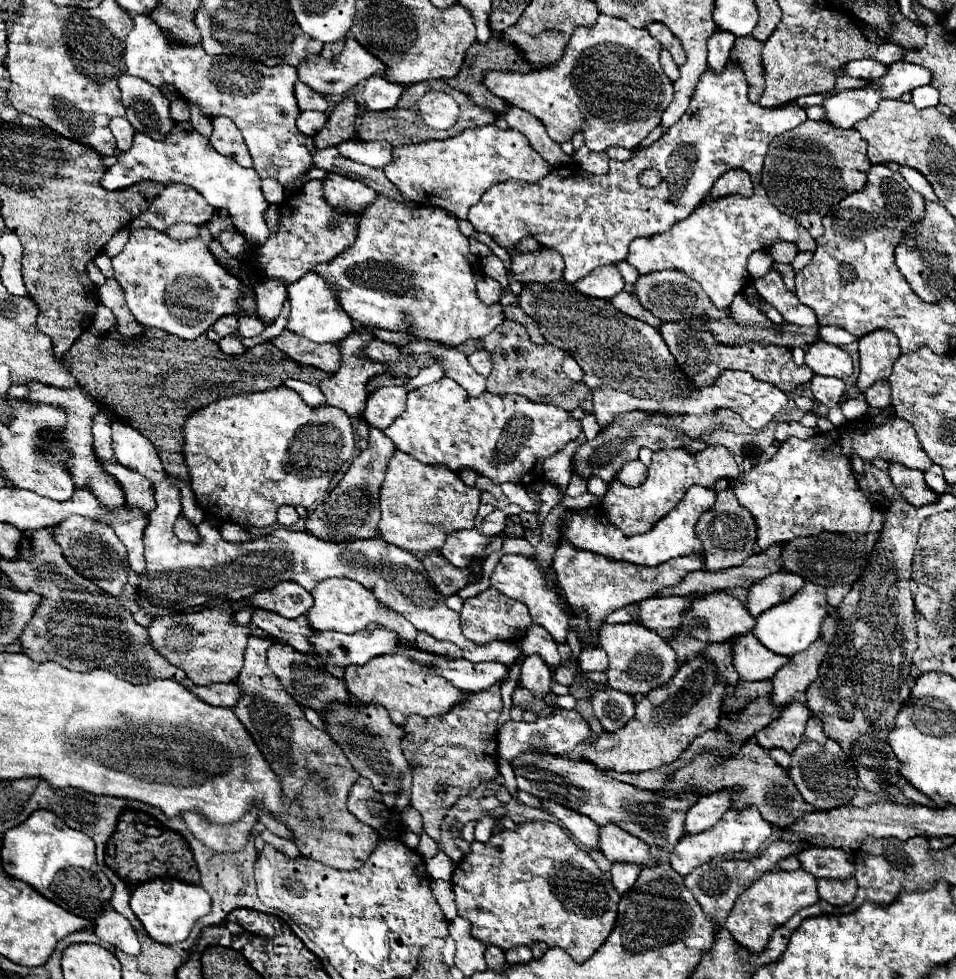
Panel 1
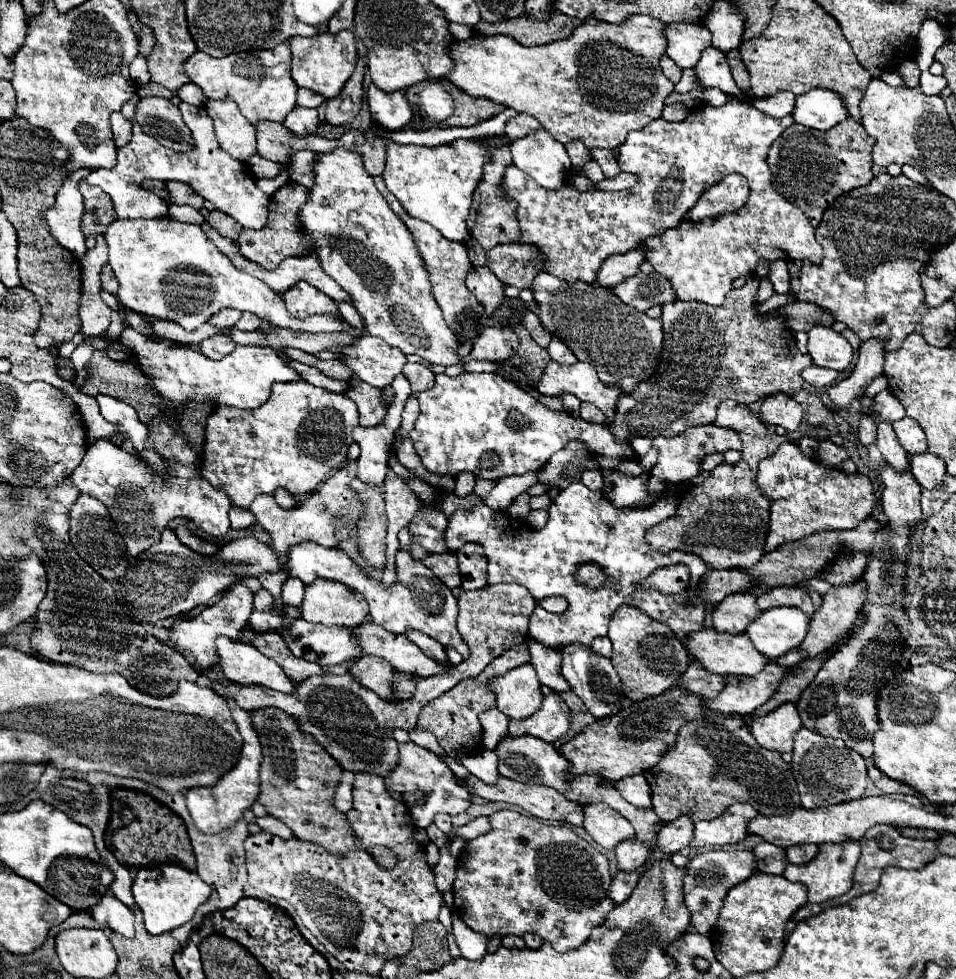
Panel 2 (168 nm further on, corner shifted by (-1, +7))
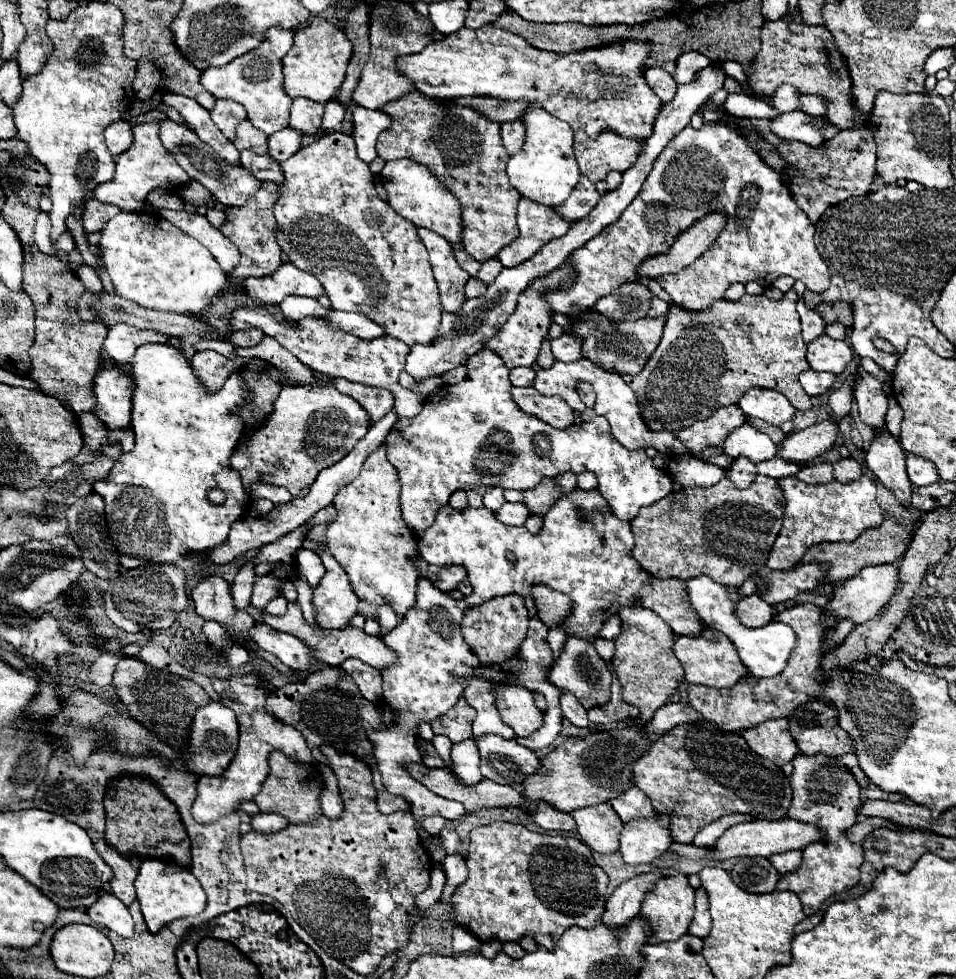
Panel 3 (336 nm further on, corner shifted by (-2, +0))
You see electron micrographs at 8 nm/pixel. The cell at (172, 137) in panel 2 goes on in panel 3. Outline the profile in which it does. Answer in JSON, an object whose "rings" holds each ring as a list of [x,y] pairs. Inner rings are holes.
{"rings":[[[170,118],[160,120],[158,124],[160,124],[160,140],[162,140],[164,148],[168,152],[172,152],[176,162],[194,180],[198,180],[202,186],[206,186],[212,192],[212,196],[216,200],[220,200],[222,204],[226,204],[226,206],[244,206],[248,202],[248,198],[254,196],[256,190],[260,190],[260,180],[258,178],[254,178],[244,168],[232,168],[228,162],[220,160],[218,154],[208,144],[204,144],[188,126],[184,126],[180,122],[174,122]]]}

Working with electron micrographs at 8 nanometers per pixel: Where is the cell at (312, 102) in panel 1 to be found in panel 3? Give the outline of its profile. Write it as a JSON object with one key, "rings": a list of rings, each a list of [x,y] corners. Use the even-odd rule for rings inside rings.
{"rings":[[[294,98],[290,112],[290,126],[302,130],[304,134],[314,134],[320,128],[324,106],[308,98]]]}

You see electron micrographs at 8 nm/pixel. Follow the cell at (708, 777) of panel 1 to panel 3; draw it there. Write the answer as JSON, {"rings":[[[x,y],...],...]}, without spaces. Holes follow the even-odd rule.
{"rings":[[[708,720],[680,724],[662,736],[658,736],[652,748],[634,764],[634,784],[646,792],[658,816],[670,818],[670,836],[674,842],[690,844],[694,836],[706,824],[718,820],[724,814],[740,812],[752,818],[782,820],[788,814],[792,802],[792,790],[782,768],[772,764],[772,760],[756,756],[736,732],[724,732]]]}

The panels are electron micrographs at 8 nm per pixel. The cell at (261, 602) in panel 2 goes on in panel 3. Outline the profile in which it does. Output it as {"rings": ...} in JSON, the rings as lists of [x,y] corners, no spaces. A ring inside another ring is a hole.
{"rings":[[[262,576],[254,584],[254,594],[252,594],[252,606],[254,608],[265,608],[270,600],[276,596],[282,596],[282,591],[278,580],[274,576]]]}

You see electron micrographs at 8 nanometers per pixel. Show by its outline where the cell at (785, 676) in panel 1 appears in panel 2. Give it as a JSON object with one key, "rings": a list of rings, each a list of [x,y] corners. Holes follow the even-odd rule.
{"rings":[[[863,579],[849,583],[849,585],[833,585],[829,589],[829,593],[823,595],[823,605],[819,611],[815,611],[815,615],[809,623],[807,637],[805,637],[803,645],[799,647],[799,651],[803,651],[807,657],[817,657],[819,653],[827,651],[835,641],[839,641],[841,635],[847,635],[847,631],[855,625],[865,599],[867,599],[867,585]]]}

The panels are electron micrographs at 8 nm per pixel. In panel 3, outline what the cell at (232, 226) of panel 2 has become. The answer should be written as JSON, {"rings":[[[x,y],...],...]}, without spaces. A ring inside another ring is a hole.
{"rings":[[[208,208],[208,210],[206,210],[206,218],[208,218],[208,222],[210,222],[214,228],[222,228],[222,226],[226,224],[226,214],[220,212],[220,210],[216,210],[216,208]]]}

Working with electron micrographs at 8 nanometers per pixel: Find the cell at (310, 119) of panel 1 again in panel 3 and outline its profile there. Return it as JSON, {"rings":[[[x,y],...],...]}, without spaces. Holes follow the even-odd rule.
{"rings":[[[284,128],[280,132],[274,132],[268,138],[270,156],[276,158],[278,162],[292,158],[302,148],[302,138],[304,138],[304,132],[296,132],[294,128]]]}

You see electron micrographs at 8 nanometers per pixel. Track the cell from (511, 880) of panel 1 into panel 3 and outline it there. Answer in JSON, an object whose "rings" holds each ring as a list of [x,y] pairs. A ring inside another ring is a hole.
{"rings":[[[492,822],[470,832],[466,864],[468,878],[456,888],[452,896],[456,922],[472,932],[480,942],[488,942],[490,938],[506,942],[502,950],[510,958],[522,958],[526,954],[518,944],[522,936],[530,936],[550,950],[566,928],[574,924],[582,928],[594,928],[604,914],[608,874],[594,862],[590,848],[578,838],[550,836],[512,822]]]}

